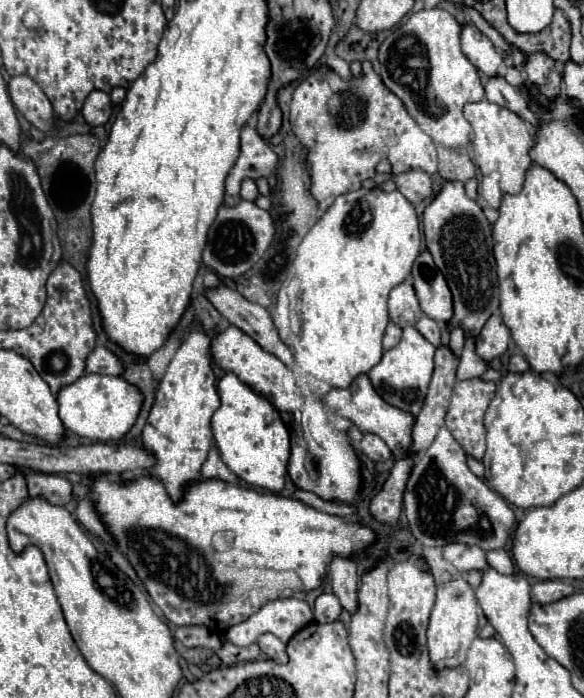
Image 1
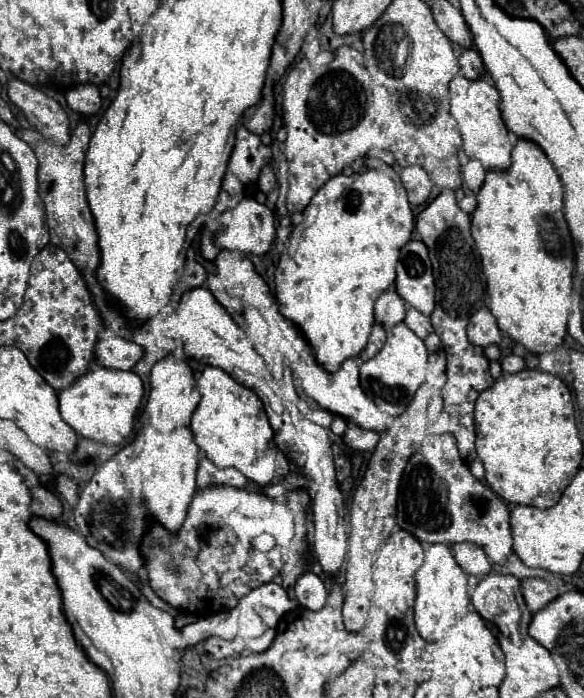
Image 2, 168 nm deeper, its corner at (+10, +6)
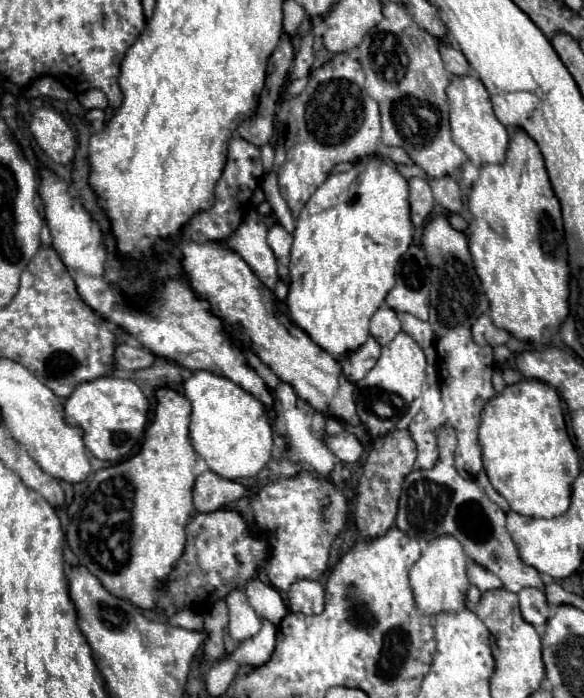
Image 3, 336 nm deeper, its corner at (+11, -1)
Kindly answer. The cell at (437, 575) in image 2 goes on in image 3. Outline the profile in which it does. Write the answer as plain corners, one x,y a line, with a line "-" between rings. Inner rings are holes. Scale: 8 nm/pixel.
442,535
428,541
422,557
410,569
410,585
414,591
416,609
422,615
432,617
440,611
462,611
466,607
466,591
470,587
466,579
466,563
466,555
454,537

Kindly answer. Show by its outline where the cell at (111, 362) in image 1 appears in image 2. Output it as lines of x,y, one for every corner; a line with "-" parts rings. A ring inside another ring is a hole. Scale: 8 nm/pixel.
121,336
99,338
95,344
95,362
105,368
133,370
133,366
141,356
143,356
143,348

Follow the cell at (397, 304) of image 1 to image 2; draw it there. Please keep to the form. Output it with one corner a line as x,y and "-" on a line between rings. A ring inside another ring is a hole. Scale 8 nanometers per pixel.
387,288
377,300
375,300
375,320
385,328
391,330
395,324
405,320
407,304
397,294
395,288

